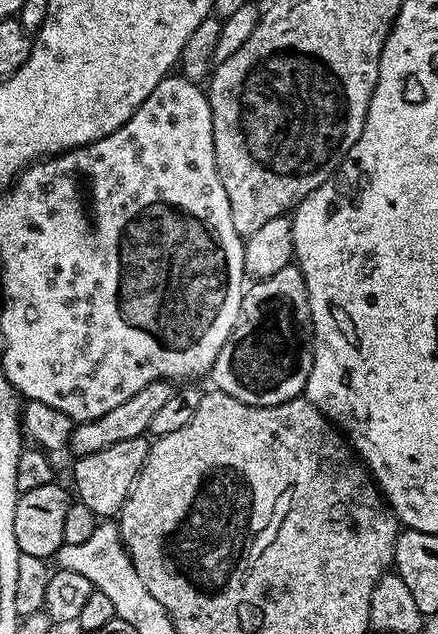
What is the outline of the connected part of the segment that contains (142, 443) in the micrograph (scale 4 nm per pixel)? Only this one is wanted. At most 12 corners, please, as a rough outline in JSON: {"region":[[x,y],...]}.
{"region":[[150,439],[111,444],[73,466],[76,501],[116,519]]}

